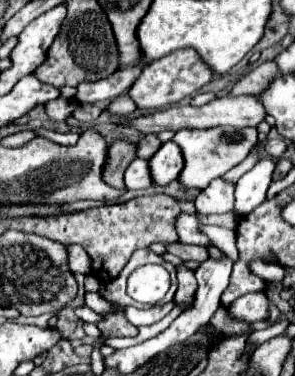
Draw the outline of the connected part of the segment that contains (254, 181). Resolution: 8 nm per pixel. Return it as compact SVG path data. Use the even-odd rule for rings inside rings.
M265 157L261 159L251 171L247 171L235 187L235 209L237 215L247 215L249 211L253 211L259 203L265 201L265 193L267 187L273 179L273 171L277 161L273 157Z

